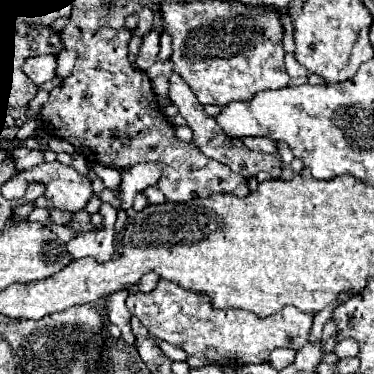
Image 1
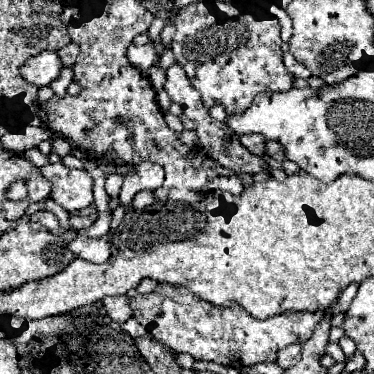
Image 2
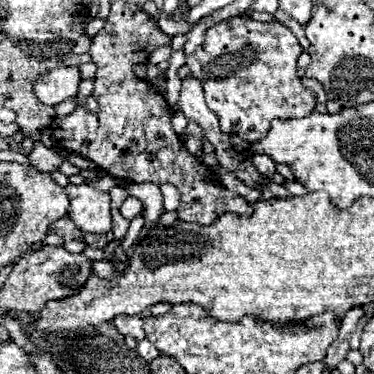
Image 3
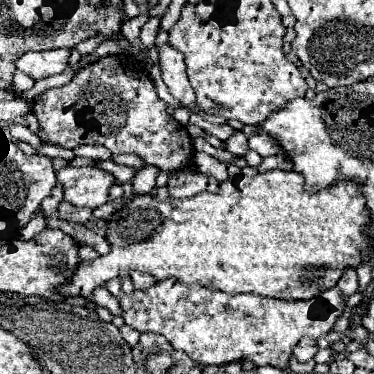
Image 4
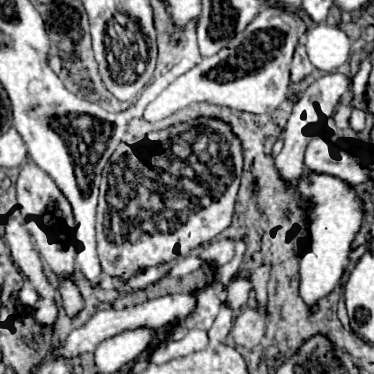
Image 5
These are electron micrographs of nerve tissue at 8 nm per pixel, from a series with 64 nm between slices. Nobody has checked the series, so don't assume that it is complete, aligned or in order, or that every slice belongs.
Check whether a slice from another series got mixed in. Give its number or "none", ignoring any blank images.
5

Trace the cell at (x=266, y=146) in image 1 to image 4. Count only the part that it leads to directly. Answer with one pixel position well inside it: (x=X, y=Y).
(x=237, y=144)

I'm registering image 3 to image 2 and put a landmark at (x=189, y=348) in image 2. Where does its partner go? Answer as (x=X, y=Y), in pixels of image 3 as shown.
(x=203, y=369)

